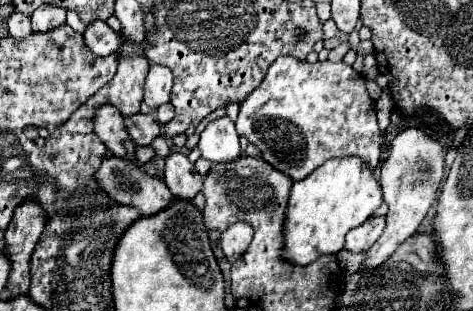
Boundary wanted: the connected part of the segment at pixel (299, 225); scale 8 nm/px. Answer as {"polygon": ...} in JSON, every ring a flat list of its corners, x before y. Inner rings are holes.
{"polygon":[[333,157,317,167,307,179,293,181,291,197,285,213,285,253,291,263,309,265,319,255,337,253,343,249,349,229,365,223,381,205,381,187,375,171,357,157]]}

